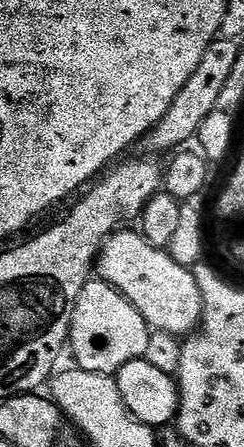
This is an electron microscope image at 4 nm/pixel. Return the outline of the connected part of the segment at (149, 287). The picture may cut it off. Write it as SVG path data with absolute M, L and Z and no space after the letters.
M121 229L108 236L100 250L98 275L104 282L117 287L142 313L153 332L187 337L200 325L202 293L189 268L183 267L163 247L155 247L139 230Z

